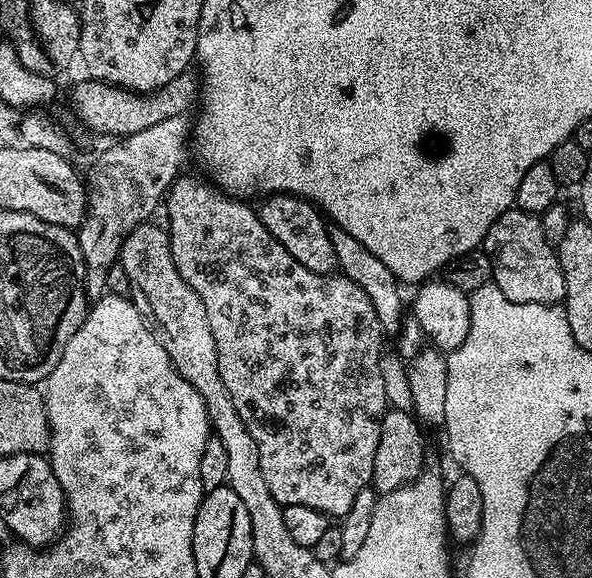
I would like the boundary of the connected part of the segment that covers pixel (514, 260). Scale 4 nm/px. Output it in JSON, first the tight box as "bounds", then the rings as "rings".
{"bounds":[482,206,566,304],"rings":[[[515,206],[509,208],[490,226],[482,248],[488,253],[492,263],[491,283],[496,284],[498,290],[506,294],[506,298],[523,304],[560,304],[563,301],[566,282],[562,274],[562,266],[556,257],[554,245],[546,238],[546,234],[542,234],[542,222],[537,213],[524,212]]]}

